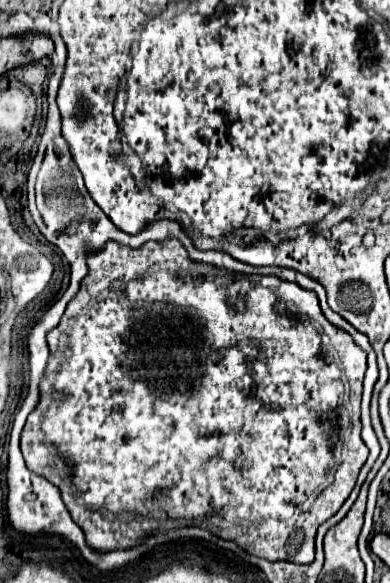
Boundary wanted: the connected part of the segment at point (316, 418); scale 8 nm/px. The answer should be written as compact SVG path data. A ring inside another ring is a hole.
M168 238L162 242L150 240L142 248L134 248L134 250L114 240L106 242L104 246L106 248L86 252L88 274L82 280L79 292L68 303L60 324L48 334L48 346L52 352L50 358L54 358L54 372L58 372L58 364L60 360L63 361L54 384L50 384L46 376L40 378L40 402L30 412L20 436L20 450L24 454L26 466L60 489L62 500L68 512L72 514L72 520L82 528L86 536L86 544L90 544L90 548L100 554L120 550L120 548L122 550L134 548L142 542L144 536L156 531L198 526L208 529L220 538L236 542L250 556L258 556L270 562L288 560L296 564L310 564L314 560L316 530L322 522L330 518L326 516L326 512L330 512L326 504L334 504L330 496L322 496L322 488L330 484L330 476L334 476L334 472L338 470L338 462L342 460L344 450L348 448L348 438L352 434L352 416L354 416L354 436L360 436L358 404L362 396L362 378L366 370L364 350L354 344L352 336L332 326L324 318L322 310L318 308L316 294L300 288L298 284L290 284L276 276L256 278L256 276L230 272L226 268L192 262L178 238ZM116 514L130 514L130 518L120 520L116 518Z

